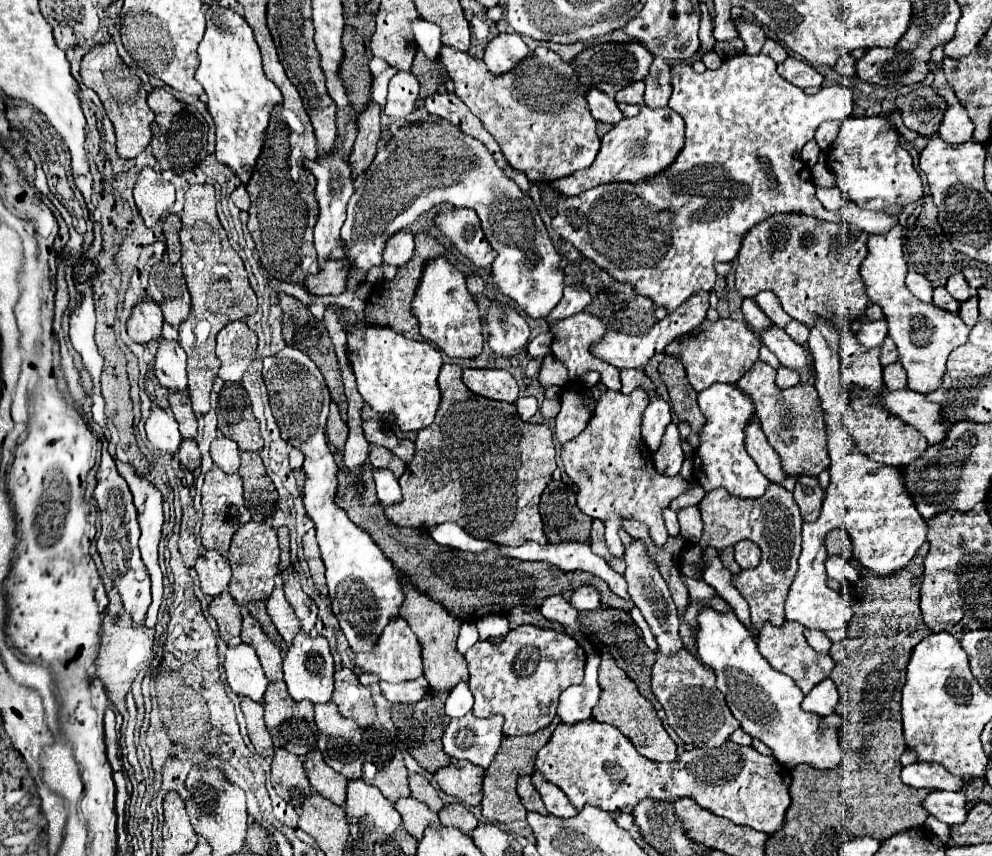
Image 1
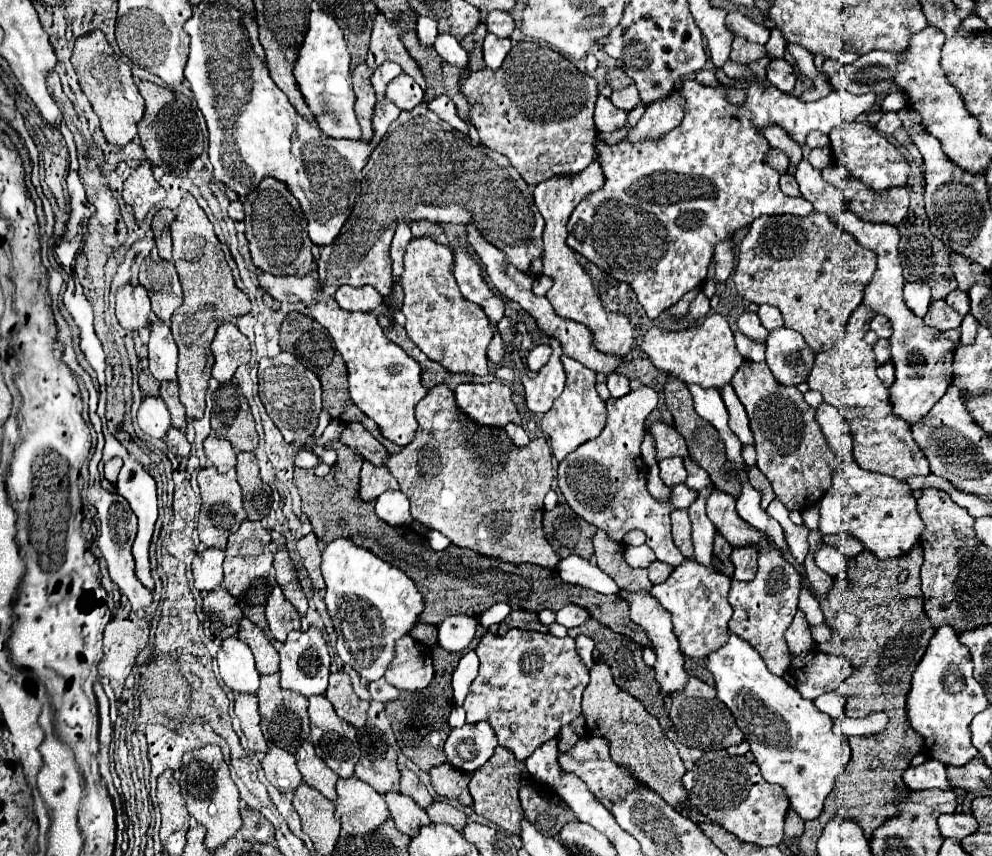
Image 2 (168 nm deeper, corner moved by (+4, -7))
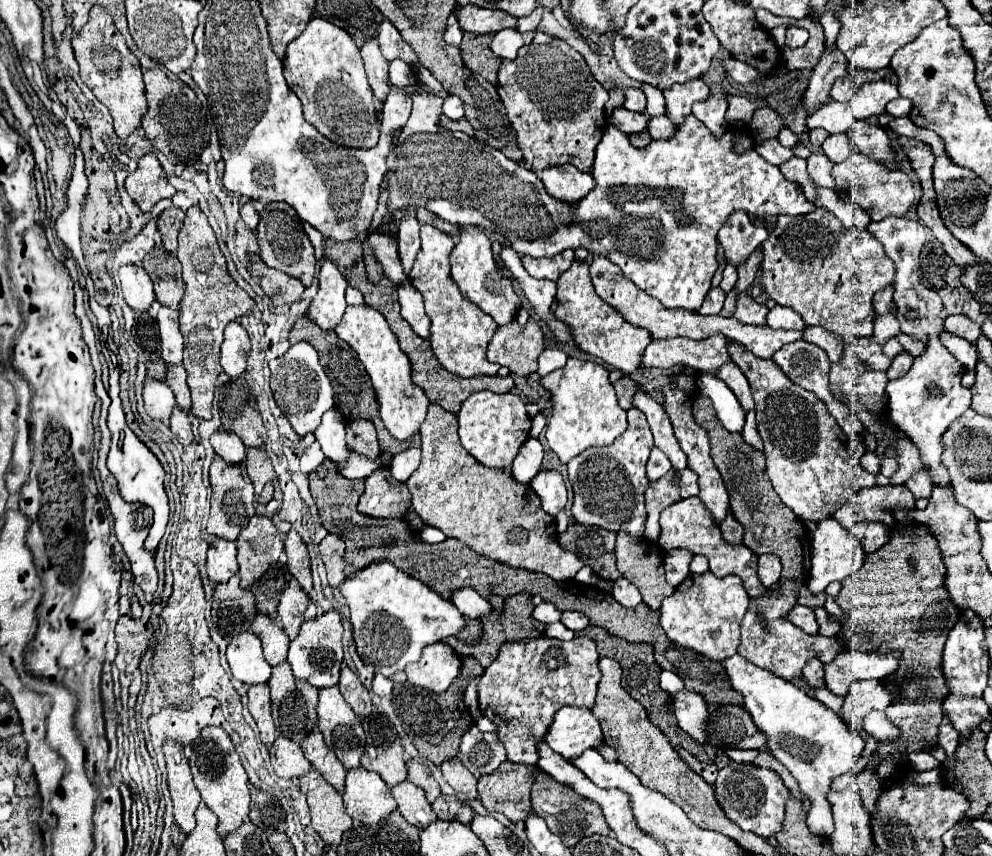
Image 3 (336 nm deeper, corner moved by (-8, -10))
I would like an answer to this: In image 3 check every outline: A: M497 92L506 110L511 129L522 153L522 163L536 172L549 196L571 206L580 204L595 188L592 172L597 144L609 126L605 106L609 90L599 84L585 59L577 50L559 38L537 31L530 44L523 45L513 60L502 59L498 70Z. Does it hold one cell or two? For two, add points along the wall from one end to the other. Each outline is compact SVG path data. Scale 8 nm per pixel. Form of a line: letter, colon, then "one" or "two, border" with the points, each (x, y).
A: two, border (589, 171), (583, 171), (565, 164), (563, 166), (547, 167), (538, 174)

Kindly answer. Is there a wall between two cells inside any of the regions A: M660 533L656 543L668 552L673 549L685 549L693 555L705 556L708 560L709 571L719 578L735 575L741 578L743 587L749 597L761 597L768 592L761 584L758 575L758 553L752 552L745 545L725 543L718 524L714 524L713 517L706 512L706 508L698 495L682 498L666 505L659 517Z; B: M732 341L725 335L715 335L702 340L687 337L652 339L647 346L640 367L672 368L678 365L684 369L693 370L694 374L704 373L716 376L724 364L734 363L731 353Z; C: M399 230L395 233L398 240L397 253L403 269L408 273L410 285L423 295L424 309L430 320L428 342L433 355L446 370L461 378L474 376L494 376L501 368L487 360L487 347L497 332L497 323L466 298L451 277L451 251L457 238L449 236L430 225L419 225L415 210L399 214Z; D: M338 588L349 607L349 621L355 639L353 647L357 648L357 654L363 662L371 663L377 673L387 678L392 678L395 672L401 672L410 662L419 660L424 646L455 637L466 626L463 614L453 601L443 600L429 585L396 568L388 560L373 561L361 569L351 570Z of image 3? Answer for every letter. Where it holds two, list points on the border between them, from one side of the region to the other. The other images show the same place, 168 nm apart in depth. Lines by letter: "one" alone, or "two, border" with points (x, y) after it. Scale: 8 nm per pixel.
A: one
B: one
C: two, border (422, 225), (419, 228), (420, 246), (408, 273)
D: one

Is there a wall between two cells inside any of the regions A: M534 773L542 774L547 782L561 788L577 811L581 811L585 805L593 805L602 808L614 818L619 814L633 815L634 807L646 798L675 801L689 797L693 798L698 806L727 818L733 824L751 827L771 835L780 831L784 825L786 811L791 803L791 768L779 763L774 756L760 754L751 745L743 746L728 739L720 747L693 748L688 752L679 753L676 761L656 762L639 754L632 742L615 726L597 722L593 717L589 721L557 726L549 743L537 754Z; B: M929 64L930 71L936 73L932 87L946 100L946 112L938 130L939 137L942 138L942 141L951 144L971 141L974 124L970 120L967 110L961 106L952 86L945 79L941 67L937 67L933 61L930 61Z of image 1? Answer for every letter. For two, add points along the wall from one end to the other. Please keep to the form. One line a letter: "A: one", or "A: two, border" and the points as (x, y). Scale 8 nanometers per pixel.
A: one
B: one

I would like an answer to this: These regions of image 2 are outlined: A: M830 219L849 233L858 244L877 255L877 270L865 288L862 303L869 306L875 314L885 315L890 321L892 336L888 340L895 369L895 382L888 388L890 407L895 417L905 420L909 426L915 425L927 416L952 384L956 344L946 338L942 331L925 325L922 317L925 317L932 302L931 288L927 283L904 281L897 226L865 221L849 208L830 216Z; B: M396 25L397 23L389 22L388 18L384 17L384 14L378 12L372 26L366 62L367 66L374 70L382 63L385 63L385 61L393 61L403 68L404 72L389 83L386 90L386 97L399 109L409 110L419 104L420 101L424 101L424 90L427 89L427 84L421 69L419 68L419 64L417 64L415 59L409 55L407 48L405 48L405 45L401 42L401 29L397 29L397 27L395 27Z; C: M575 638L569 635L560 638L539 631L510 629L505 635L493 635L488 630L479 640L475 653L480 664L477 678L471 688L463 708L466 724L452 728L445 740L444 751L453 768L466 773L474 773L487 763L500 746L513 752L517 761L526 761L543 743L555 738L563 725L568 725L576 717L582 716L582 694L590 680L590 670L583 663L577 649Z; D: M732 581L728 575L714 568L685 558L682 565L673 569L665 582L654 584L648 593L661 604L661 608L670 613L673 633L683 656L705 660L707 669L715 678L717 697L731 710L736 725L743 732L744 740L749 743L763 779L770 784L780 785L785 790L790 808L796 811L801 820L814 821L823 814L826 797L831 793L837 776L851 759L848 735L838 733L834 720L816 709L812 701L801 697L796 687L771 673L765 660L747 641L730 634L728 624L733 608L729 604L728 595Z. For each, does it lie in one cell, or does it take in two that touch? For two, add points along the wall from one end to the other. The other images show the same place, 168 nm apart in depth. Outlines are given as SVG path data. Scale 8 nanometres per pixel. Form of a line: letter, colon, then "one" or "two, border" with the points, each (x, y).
A: two, border (906, 283), (902, 286), (903, 300), (921, 318)
B: two, border (403, 72), (408, 74), (423, 90)
C: two, border (466, 724), (485, 721), (492, 729), (498, 745)
D: two, border (730, 634), (725, 644), (714, 650), (704, 659)

